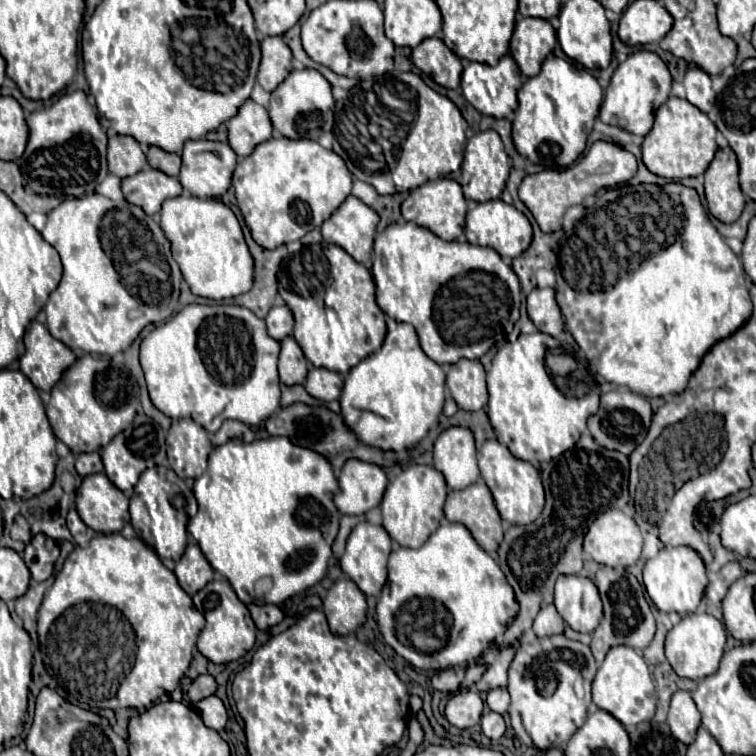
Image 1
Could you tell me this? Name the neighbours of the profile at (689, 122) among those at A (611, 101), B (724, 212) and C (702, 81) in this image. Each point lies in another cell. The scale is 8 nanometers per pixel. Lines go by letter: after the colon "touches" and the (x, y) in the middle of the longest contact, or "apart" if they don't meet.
A: touches (654, 115)
B: touches (710, 161)
C: touches (696, 107)

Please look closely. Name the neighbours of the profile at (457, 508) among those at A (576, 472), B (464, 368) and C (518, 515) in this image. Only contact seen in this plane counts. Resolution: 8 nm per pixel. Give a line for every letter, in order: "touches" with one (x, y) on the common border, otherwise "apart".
A: touches (501, 542)
B: apart
C: touches (493, 500)

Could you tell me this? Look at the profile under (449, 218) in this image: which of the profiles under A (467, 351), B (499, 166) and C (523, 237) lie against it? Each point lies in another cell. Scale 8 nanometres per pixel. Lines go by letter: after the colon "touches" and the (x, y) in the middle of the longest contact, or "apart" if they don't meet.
A: touches (431, 231)
B: touches (462, 190)
C: touches (464, 224)

